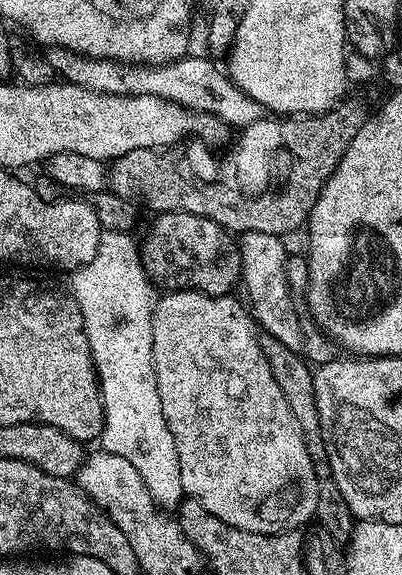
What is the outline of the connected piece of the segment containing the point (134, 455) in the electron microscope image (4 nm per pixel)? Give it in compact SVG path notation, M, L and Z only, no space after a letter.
M102 231L95 258L72 273L71 295L83 314L83 326L91 346L97 382L101 385L105 425L99 437L100 447L111 454L119 454L119 458L127 458L127 462L139 470L157 507L173 510L180 505L185 491L179 478L179 454L175 454L175 438L171 438L171 430L167 430L167 418L163 418L163 402L159 402L159 386L155 382L153 311L159 292L153 280L146 275L138 241L133 241L133 238L128 232Z

